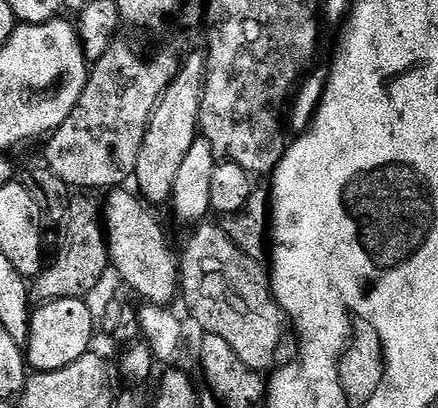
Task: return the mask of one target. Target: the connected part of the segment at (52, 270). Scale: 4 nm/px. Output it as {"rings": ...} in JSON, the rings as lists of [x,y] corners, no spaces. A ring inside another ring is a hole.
{"rings":[[[77,193],[70,198],[67,218],[64,220],[65,232],[61,235],[61,248],[58,249],[53,264],[51,259],[41,274],[32,280],[31,295],[38,304],[60,299],[84,299],[111,265],[107,232],[99,218],[99,203],[97,207],[96,201],[85,195],[88,194]]]}

